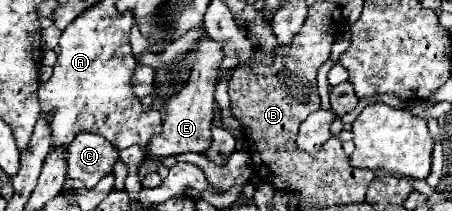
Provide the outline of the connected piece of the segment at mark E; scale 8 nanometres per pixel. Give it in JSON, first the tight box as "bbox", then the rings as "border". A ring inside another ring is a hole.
{"bbox":[146,38,224,156],"border":[[[206,38],[198,48],[196,48],[196,64],[192,68],[190,80],[186,86],[172,98],[164,102],[166,118],[164,118],[164,132],[152,138],[152,146],[148,146],[146,154],[148,156],[174,156],[174,154],[184,154],[184,152],[206,152],[212,136],[210,136],[210,122],[212,122],[212,108],[214,108],[214,90],[216,90],[216,70],[220,60],[224,58],[220,46]]]}

